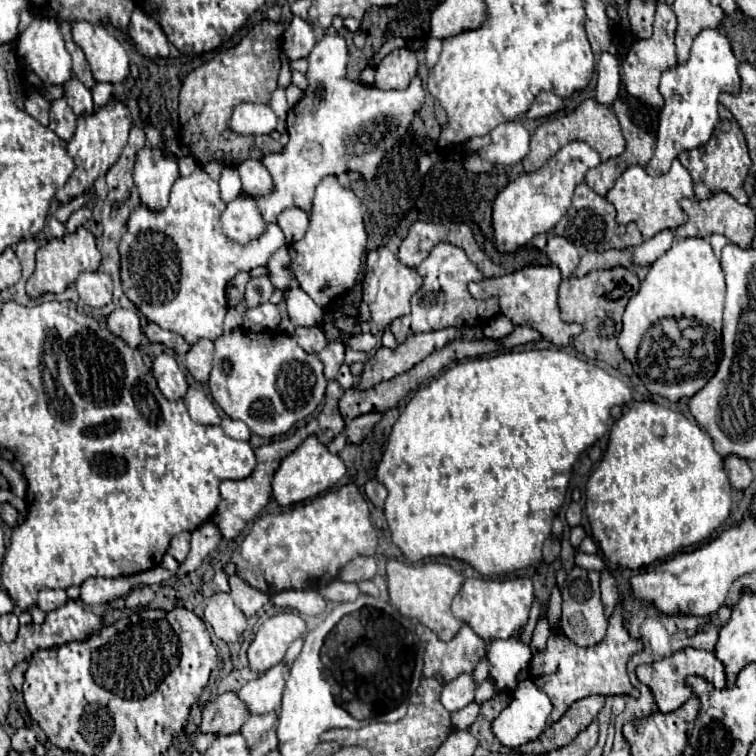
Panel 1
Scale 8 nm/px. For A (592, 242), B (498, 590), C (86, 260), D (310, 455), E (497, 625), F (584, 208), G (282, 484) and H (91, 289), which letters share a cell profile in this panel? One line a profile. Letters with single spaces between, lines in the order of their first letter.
A F
B E
C
D G
H

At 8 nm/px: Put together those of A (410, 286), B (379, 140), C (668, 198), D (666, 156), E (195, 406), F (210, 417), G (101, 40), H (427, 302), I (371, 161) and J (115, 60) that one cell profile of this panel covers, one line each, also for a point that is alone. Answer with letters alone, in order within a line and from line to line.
A
B I
C
D
E F
G J
H

